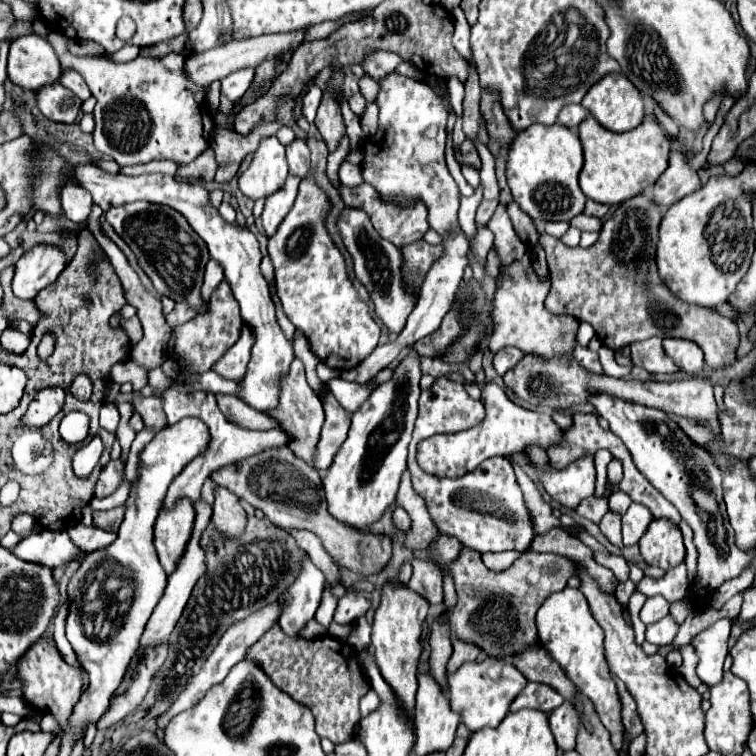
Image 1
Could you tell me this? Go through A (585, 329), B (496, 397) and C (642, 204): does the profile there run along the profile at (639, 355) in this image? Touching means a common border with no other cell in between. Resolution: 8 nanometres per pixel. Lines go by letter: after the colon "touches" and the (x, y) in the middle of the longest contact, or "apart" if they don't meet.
A: apart
B: apart
C: touches (647, 339)

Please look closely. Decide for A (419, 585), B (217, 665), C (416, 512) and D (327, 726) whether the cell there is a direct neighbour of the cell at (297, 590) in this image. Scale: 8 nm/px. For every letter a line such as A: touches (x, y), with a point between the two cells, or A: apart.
A: apart
B: touches (281, 609)
C: apart
D: touches (285, 632)

